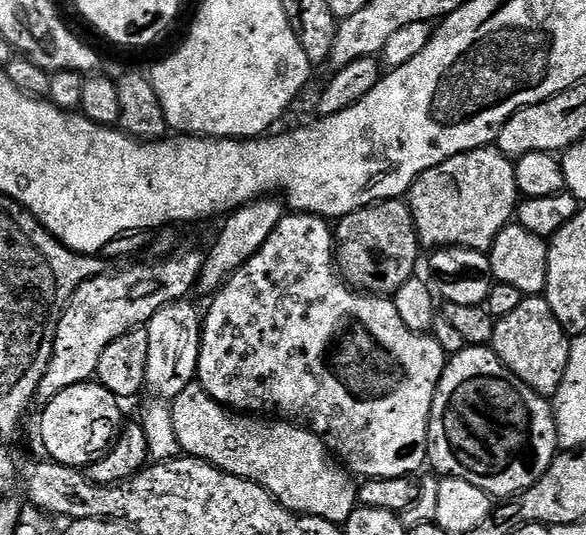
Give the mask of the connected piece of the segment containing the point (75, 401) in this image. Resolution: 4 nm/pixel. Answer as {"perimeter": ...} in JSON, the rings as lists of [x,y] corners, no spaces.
{"perimeter":[[[97,380],[82,381],[72,387],[64,387],[60,395],[56,395],[48,402],[45,402],[42,413],[42,422],[38,429],[42,432],[42,445],[46,448],[45,456],[49,460],[61,465],[73,465],[75,467],[85,467],[91,465],[95,459],[106,452],[108,446],[117,438],[123,428],[122,409],[119,398],[114,396],[112,391],[108,391],[104,386],[98,384]]]}

